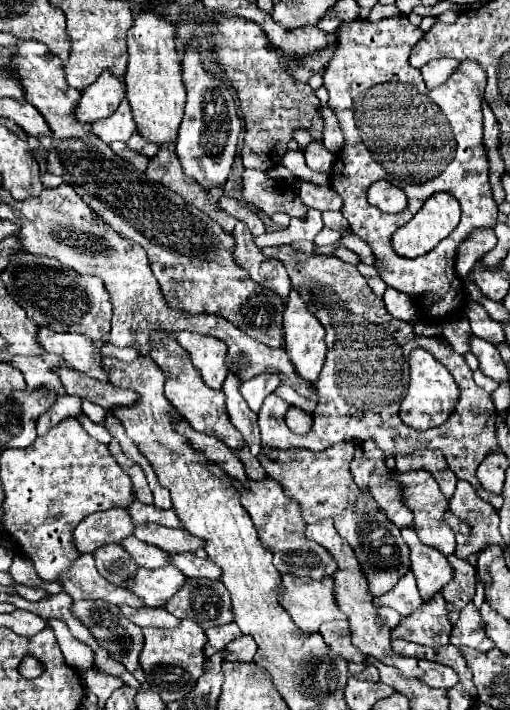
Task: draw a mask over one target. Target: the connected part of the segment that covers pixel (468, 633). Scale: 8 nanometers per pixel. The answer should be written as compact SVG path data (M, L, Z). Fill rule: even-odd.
M468 602L462 606L460 618L454 624L454 630L450 634L450 644L454 646L470 646L480 652L488 652L494 648L494 642L486 636L486 628L480 618L480 610Z

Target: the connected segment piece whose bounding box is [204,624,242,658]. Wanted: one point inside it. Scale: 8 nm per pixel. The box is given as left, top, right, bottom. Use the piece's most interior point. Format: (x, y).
(218, 637)

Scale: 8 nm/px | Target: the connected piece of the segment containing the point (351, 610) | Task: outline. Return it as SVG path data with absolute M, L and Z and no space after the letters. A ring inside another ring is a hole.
M330 520L308 524L306 538L314 540L314 542L322 544L326 550L330 550L330 554L338 562L338 576L334 576L334 580L336 580L336 602L338 602L340 610L348 616L354 646L364 656L372 656L372 658L376 658L378 662L382 662L386 666L394 666L404 678L422 678L422 670L418 668L416 658L400 656L400 654L392 652L392 648L390 648L390 628L388 628L388 624L384 620L378 618L378 606L372 602L374 596L372 596L372 592L368 588L368 580L366 580L366 576L364 576L364 572L362 572L362 568L360 568L360 564L356 560L356 554L348 546L348 542L342 536L338 536L334 524Z

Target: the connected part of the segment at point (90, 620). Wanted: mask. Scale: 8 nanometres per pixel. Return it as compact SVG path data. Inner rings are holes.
M102 600L74 602L74 612L82 618L82 622L86 622L88 630L94 634L94 638L98 640L98 644L104 646L104 648L108 648L110 654L114 654L114 658L120 660L130 670L130 674L134 674L134 678L138 682L144 682L144 672L142 672L142 668L138 664L138 656L140 656L140 650L144 646L142 628L138 628L130 620L126 620L118 612L118 606L110 606L108 602L102 602Z

